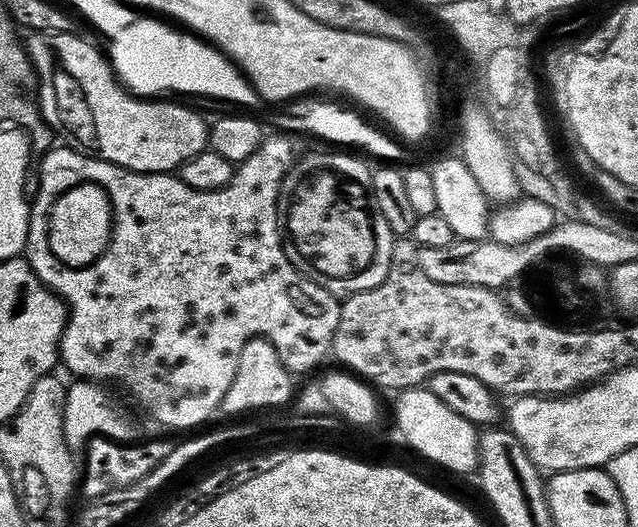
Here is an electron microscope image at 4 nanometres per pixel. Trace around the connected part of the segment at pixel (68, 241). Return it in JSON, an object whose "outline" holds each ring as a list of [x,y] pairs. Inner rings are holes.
{"outline":[[[95,180],[79,182],[75,188],[67,188],[67,192],[59,192],[59,200],[49,200],[49,206],[45,214],[41,216],[41,222],[35,222],[28,215],[27,230],[33,230],[33,234],[41,234],[43,244],[47,244],[47,250],[51,250],[63,266],[71,268],[87,268],[91,260],[101,256],[105,252],[105,246],[109,244],[113,236],[113,200],[109,190]]]}

